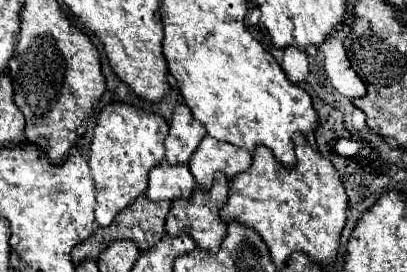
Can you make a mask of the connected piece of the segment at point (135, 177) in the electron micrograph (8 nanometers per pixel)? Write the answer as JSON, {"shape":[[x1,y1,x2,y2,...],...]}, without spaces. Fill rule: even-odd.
{"shape":[[112,102,98,114,90,144,90,174,96,184,94,216,98,226,108,226,114,216,124,210,136,196,146,192,148,172,164,160,164,138,168,124,154,112,140,110,124,102]]}

